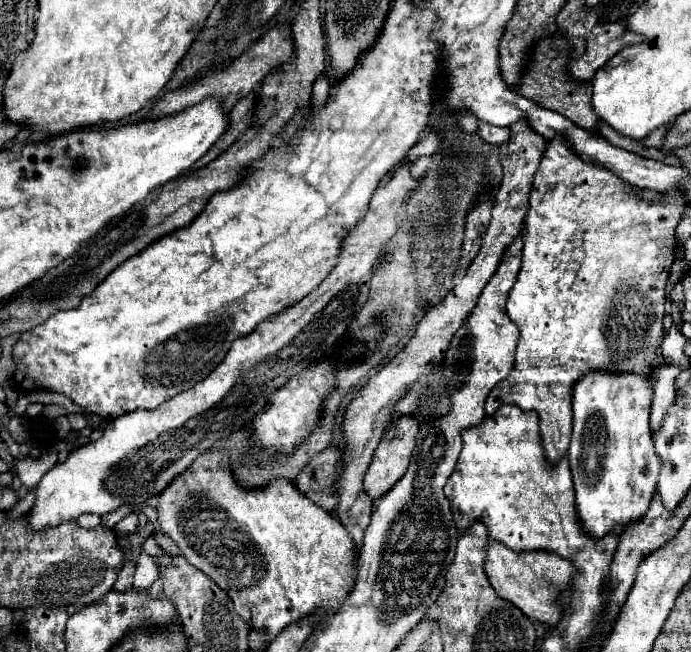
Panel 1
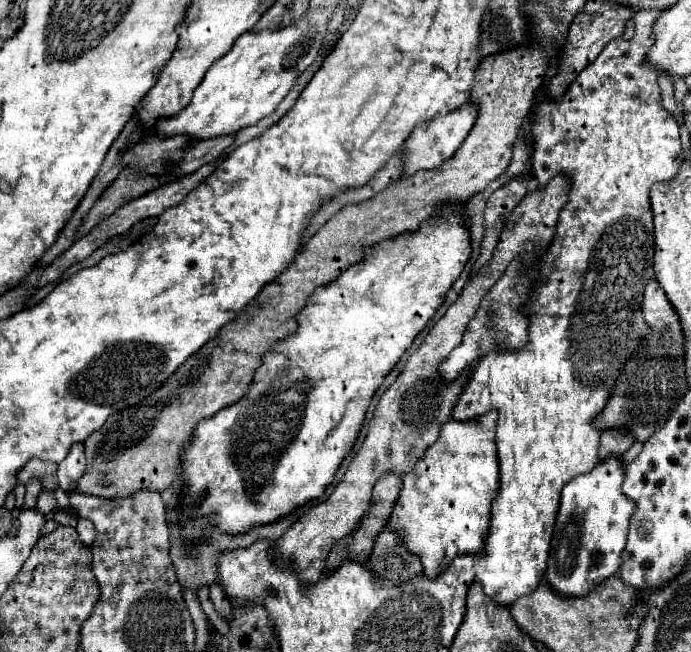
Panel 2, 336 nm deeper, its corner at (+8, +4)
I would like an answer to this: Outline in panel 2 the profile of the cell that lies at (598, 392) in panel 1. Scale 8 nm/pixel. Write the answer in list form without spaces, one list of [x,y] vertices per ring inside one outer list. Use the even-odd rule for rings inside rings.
[[[608,457],[608,461],[598,461],[592,471],[582,473],[564,485],[546,569],[546,579],[554,591],[568,597],[580,597],[606,577],[618,573],[628,537],[628,521],[636,509],[620,489],[622,481],[622,457]]]

